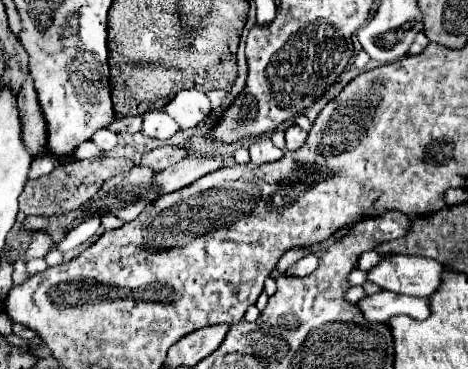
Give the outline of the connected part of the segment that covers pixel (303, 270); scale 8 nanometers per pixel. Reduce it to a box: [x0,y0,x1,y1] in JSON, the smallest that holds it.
[286,254,318,276]

